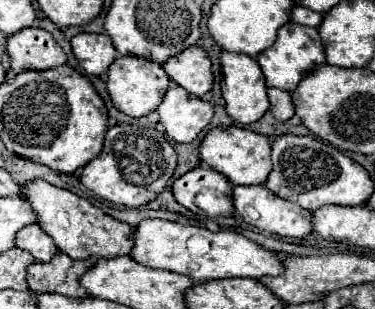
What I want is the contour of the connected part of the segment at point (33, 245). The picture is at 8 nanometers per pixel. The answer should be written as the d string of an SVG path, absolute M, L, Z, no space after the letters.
M38 224L22 228L16 234L16 246L30 252L36 258L36 262L48 262L58 252L54 240Z

